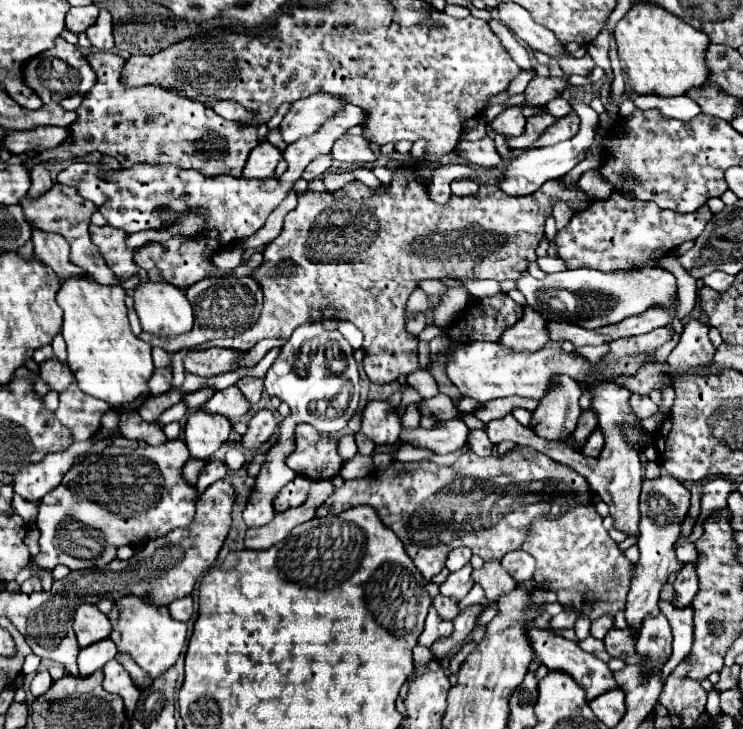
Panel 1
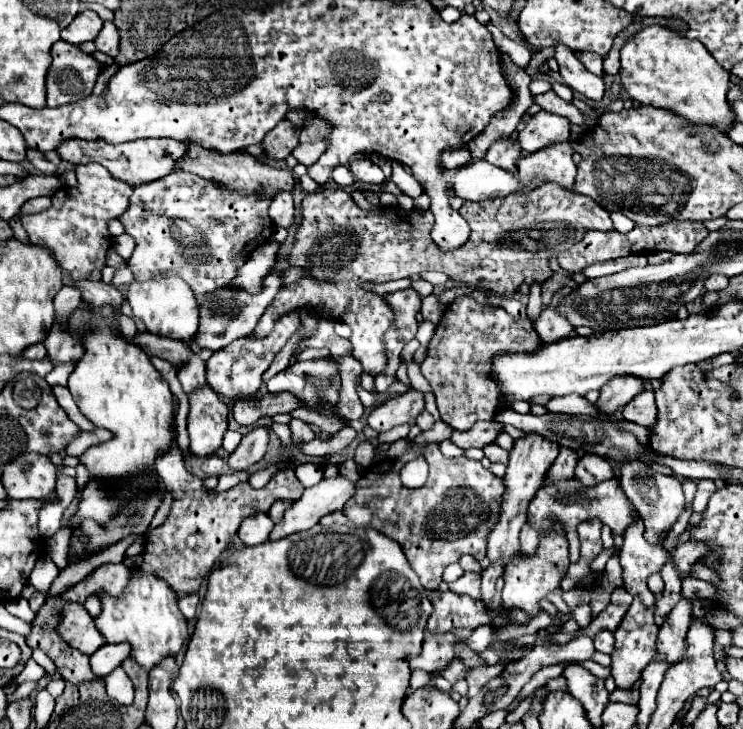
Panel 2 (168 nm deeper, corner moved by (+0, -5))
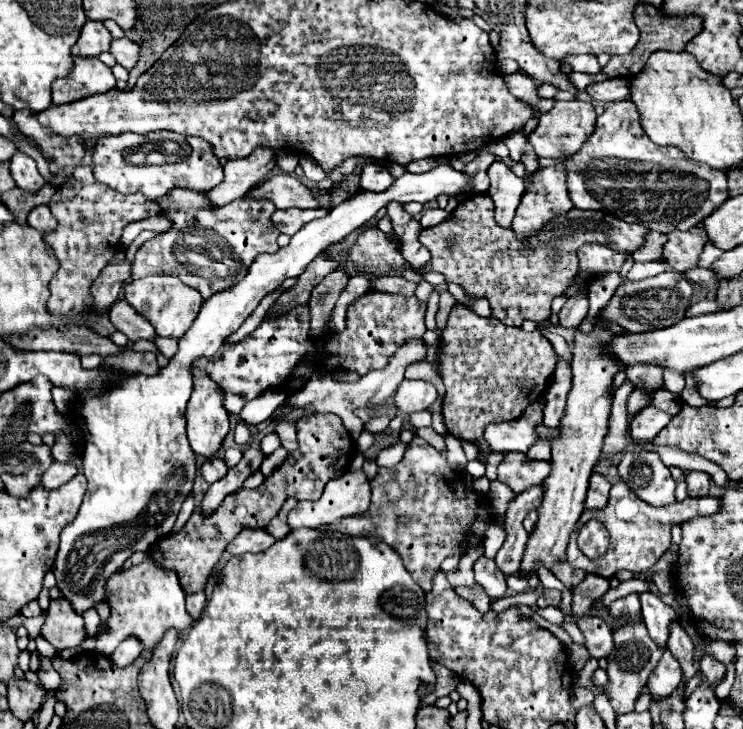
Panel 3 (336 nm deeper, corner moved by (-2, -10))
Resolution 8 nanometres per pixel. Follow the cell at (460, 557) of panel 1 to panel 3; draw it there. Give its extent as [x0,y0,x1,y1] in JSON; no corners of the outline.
[475,556,507,598]

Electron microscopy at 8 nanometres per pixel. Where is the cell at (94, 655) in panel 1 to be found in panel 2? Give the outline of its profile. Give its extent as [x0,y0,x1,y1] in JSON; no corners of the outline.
[91,643,131,677]

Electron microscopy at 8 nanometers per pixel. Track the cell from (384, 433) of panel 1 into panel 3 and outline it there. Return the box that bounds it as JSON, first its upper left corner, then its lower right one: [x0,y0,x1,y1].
[395,380,437,414]

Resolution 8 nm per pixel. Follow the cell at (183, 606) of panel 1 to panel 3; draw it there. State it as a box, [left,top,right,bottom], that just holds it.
[185,592,205,620]

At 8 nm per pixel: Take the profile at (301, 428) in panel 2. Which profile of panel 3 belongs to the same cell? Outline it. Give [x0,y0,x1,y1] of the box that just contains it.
[275,420,295,452]

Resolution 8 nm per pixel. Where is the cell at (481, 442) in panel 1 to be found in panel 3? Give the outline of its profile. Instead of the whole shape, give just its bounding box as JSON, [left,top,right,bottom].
[499,452,551,494]

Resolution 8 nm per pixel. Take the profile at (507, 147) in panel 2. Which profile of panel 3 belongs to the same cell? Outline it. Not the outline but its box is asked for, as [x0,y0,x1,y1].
[487,162,525,228]

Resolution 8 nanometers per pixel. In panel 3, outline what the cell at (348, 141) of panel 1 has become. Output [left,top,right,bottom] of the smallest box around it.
[361,164,393,192]

